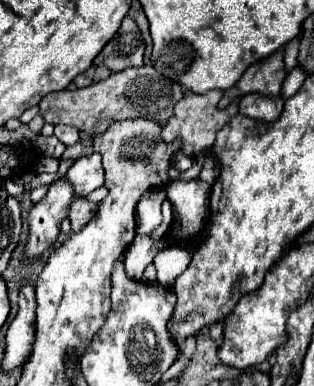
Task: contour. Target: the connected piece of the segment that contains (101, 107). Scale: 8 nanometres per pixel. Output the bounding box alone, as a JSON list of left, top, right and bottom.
[39,65,183,137]

